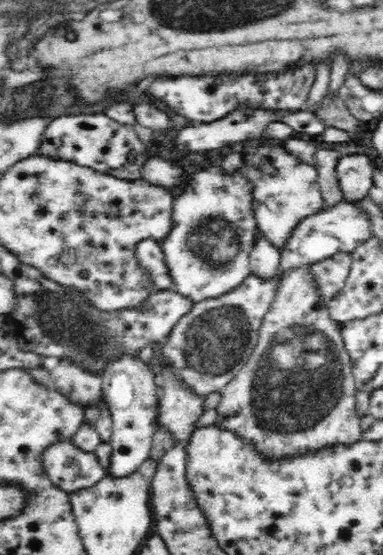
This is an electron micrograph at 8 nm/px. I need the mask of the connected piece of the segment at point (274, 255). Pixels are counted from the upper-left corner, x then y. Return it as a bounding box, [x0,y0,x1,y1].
[248,234,281,282]

